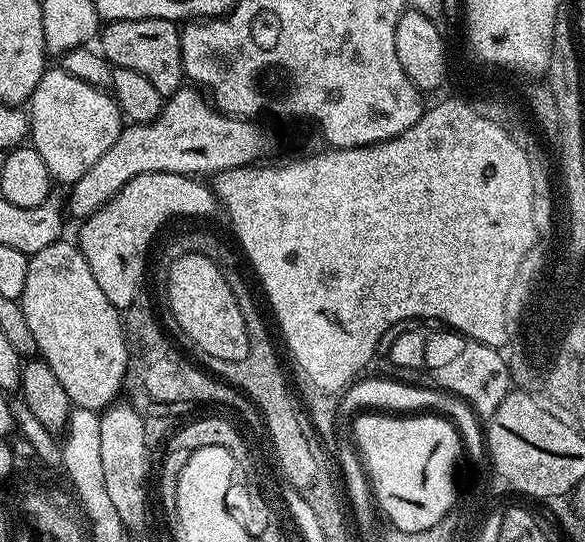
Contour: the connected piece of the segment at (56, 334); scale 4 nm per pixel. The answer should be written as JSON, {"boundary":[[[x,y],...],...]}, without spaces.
{"boundary":[[[67,241],[49,244],[49,248],[41,248],[41,252],[28,257],[25,288],[18,301],[25,312],[29,332],[33,332],[33,340],[37,340],[37,351],[42,361],[47,362],[57,380],[61,380],[72,407],[102,412],[118,399],[115,397],[123,386],[123,377],[129,374],[127,336],[120,311],[109,304],[105,292],[101,292],[97,280],[93,280],[93,272],[78,245]]]}

